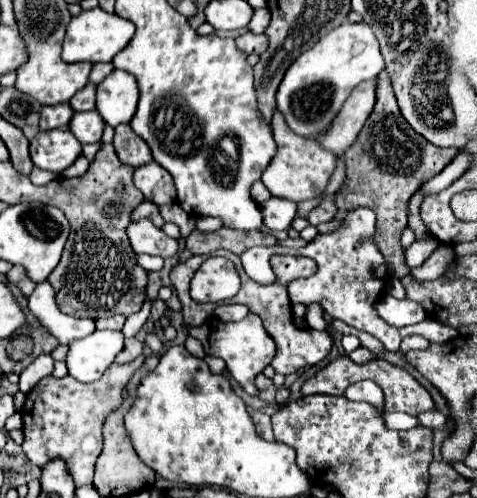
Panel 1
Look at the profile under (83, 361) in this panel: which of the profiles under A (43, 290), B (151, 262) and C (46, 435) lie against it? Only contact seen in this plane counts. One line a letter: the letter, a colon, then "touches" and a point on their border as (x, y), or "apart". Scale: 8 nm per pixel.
A: touches (83, 337)
B: apart
C: touches (92, 381)

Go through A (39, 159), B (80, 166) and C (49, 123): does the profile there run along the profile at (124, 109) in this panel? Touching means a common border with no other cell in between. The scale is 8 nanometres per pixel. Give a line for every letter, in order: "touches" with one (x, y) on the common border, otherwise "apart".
A: apart
B: apart
C: apart

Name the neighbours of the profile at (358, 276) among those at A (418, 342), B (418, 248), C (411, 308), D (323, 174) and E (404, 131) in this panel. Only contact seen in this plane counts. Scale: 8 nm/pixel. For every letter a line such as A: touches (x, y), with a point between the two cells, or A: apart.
A: touches (417, 335)
B: apart
C: touches (388, 323)
D: apart
E: touches (374, 235)

